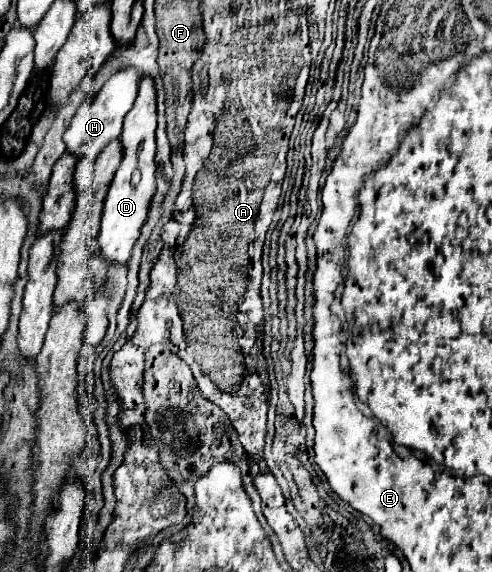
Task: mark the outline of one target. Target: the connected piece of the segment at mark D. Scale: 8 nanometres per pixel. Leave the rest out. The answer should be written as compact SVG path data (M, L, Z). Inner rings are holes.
M144 78L138 86L138 96L132 106L132 110L124 118L124 130L120 134L122 144L122 162L112 178L112 184L108 188L106 200L104 200L104 212L102 212L102 226L98 236L100 254L108 264L122 264L126 266L130 260L132 246L140 234L142 224L148 218L148 204L150 196L154 194L154 174L156 174L156 90L150 78Z

